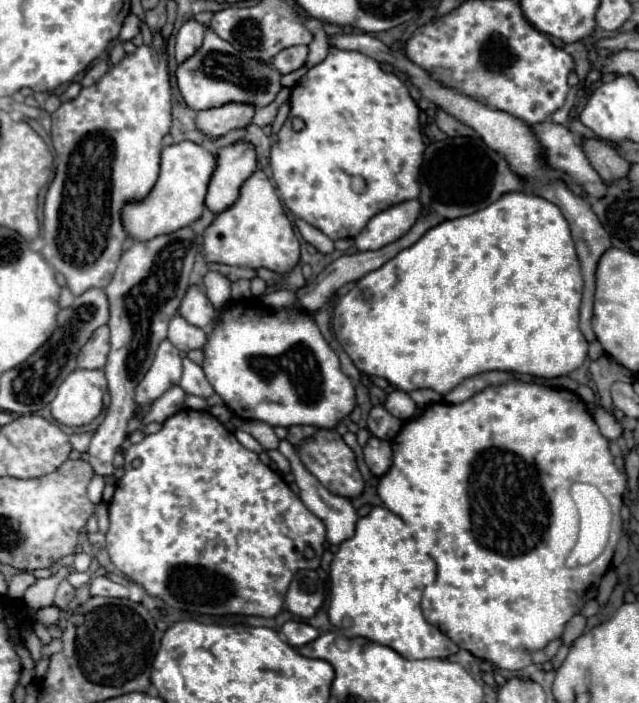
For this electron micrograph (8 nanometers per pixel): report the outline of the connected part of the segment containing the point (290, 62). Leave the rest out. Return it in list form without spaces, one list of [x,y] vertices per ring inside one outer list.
[[[291,46],[281,50],[271,64],[281,72],[281,74],[289,74],[293,70],[299,70],[307,60],[307,46]]]

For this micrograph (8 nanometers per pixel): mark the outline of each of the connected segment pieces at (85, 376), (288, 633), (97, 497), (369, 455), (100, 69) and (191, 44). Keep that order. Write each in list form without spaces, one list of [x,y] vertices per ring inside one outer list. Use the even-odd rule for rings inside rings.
[[[75,368],[59,386],[51,402],[51,416],[65,426],[89,424],[101,414],[105,392],[107,380],[103,370]]]
[[[289,620],[283,624],[281,628],[283,638],[287,640],[287,644],[291,644],[293,648],[299,648],[303,644],[313,642],[319,636],[319,630],[315,630],[313,626],[309,626],[307,622],[297,622],[297,620]]]
[[[95,476],[87,488],[87,494],[89,494],[89,500],[99,504],[101,502],[101,494],[103,494],[103,486],[105,486],[105,480],[101,476]]]
[[[371,436],[363,448],[363,456],[365,456],[365,464],[369,466],[369,470],[377,478],[383,476],[391,466],[391,444],[389,444],[389,440],[381,440],[377,436]]]
[[[99,60],[97,64],[93,64],[93,66],[85,72],[81,84],[83,84],[83,86],[91,86],[91,84],[95,84],[107,70],[109,70],[109,64],[107,64],[105,60]]]
[[[189,20],[179,28],[175,44],[177,62],[185,62],[187,58],[191,58],[191,54],[195,54],[195,50],[199,50],[199,46],[203,44],[203,34],[205,26],[199,24],[197,20]]]

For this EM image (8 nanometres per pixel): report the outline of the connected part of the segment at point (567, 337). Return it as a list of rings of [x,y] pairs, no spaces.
[[[511,192],[511,194],[503,194],[497,202],[493,202],[491,206],[483,210],[477,210],[475,214],[461,216],[455,220],[445,220],[437,224],[435,228],[427,230],[413,246],[401,250],[395,258],[385,262],[379,270],[365,274],[355,284],[355,288],[351,288],[345,296],[337,300],[333,308],[331,326],[337,336],[337,342],[343,346],[343,350],[347,352],[347,356],[351,358],[351,362],[357,366],[359,372],[369,374],[369,376],[381,376],[403,392],[413,392],[419,388],[433,388],[439,394],[447,394],[465,378],[481,374],[481,372],[489,372],[489,370],[505,370],[505,372],[515,370],[515,372],[543,376],[543,378],[565,376],[577,370],[587,358],[587,340],[583,338],[579,330],[581,290],[583,290],[583,276],[579,268],[579,258],[577,258],[575,244],[569,232],[569,224],[563,218],[561,210],[555,204],[531,192]]]

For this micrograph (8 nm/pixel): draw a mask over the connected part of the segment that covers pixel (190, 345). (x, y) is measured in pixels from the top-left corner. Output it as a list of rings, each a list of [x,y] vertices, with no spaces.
[[[175,316],[169,322],[169,336],[167,338],[181,352],[203,350],[205,342],[207,342],[207,332],[203,328],[197,328],[193,324],[189,324],[185,318]]]

